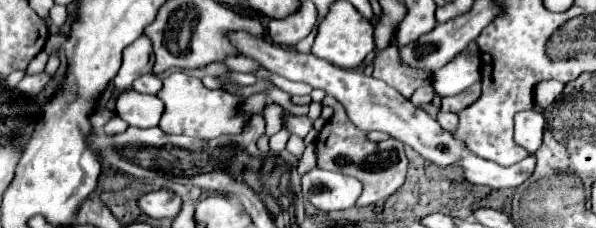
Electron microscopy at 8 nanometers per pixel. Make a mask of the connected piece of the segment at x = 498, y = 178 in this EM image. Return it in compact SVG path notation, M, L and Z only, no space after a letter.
M470 154L464 160L460 160L460 164L456 164L456 166L460 166L464 170L466 180L472 184L490 186L496 190L498 188L516 188L532 176L534 156L528 156L522 162L506 168L496 162L490 162L490 160L484 160L484 158Z

